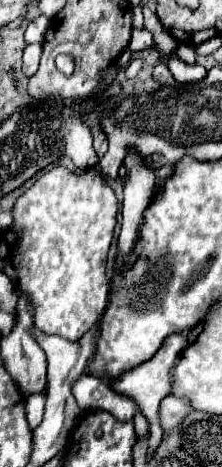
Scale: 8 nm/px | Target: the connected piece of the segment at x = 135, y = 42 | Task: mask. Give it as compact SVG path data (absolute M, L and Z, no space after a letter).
M133 29L128 48L131 52L137 52L153 46L153 35L146 29Z

